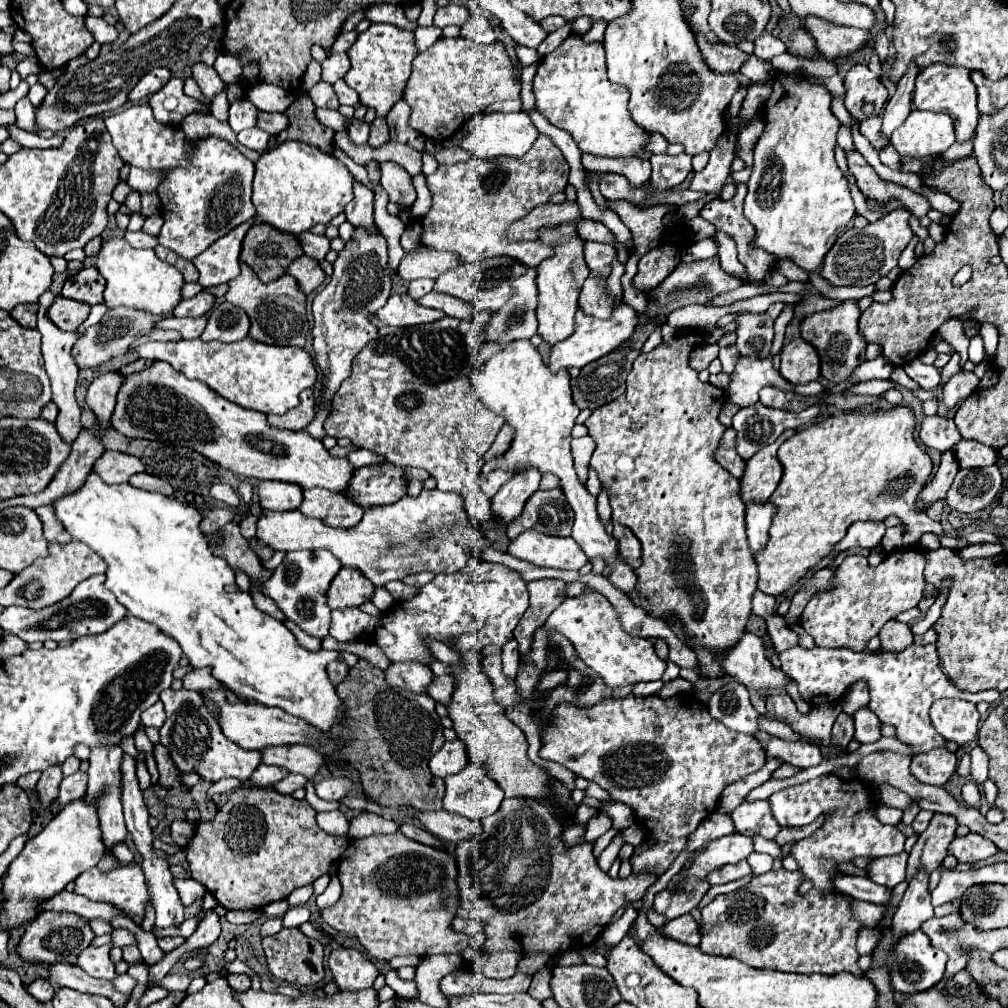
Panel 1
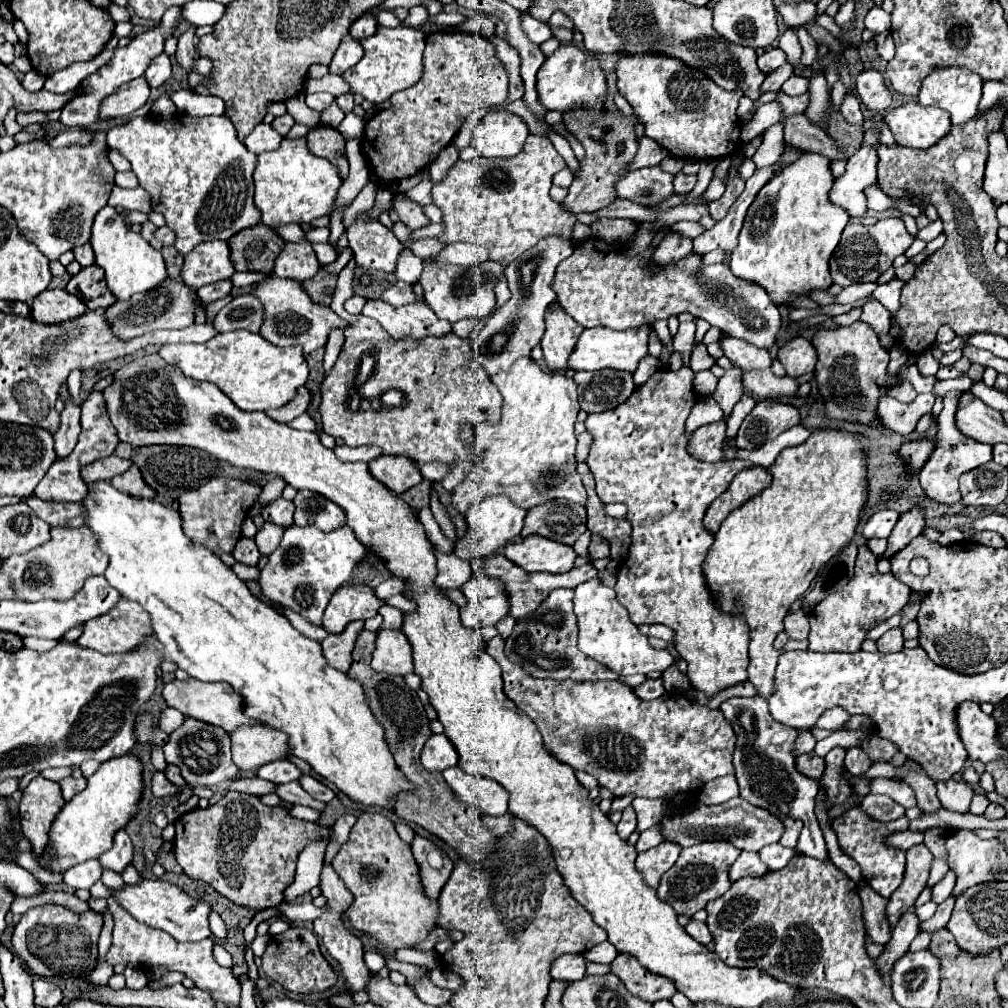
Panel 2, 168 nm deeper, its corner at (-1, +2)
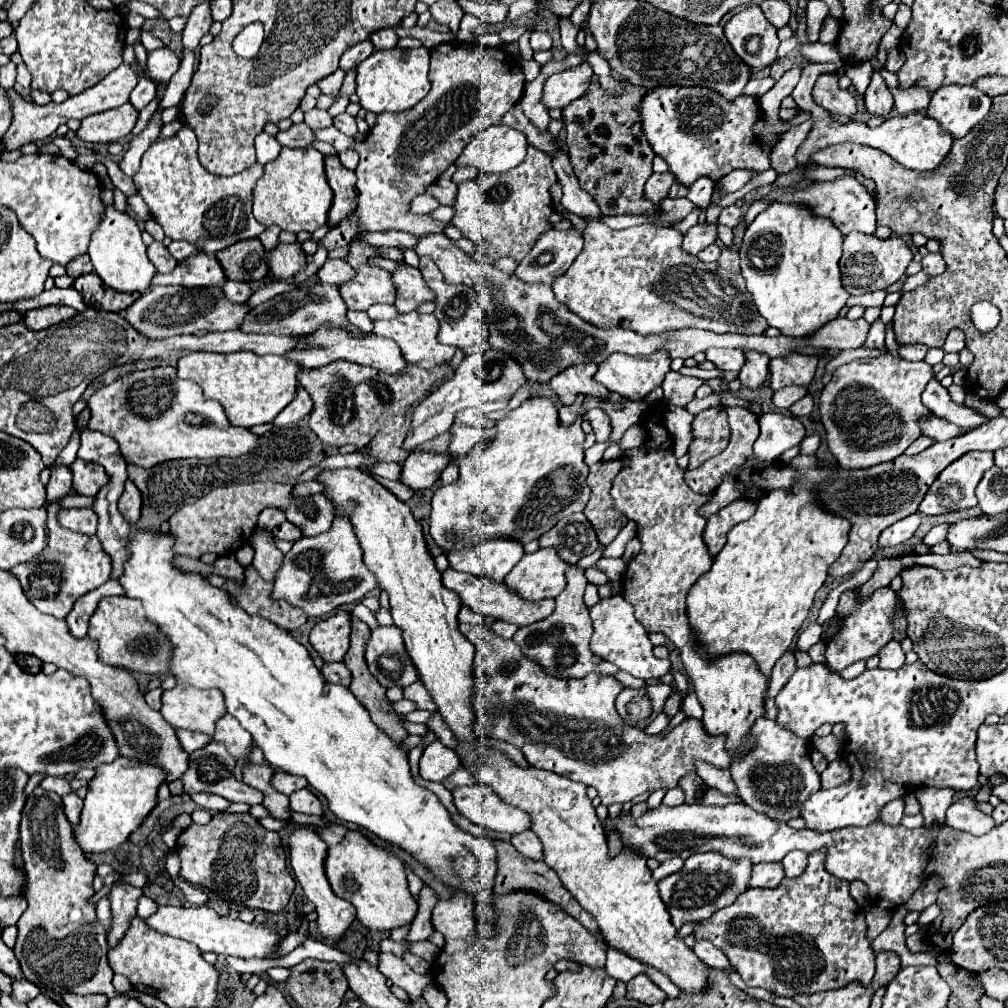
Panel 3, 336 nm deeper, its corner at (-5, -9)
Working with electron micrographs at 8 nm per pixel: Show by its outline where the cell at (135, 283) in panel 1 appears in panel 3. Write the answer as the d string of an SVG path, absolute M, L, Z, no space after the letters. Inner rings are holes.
M105 205L103 217L99 227L91 235L91 243L87 249L93 271L115 291L147 291L151 285L151 277L157 273L153 263L147 259L147 245L141 239L141 231L137 227L137 221L123 213L117 211L115 205Z

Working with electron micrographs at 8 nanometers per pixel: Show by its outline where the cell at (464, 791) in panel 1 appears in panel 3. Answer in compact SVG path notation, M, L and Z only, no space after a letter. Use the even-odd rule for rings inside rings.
M487 785L457 787L453 791L453 803L463 817L477 823L481 829L511 835L531 829L531 817L525 811L505 803Z

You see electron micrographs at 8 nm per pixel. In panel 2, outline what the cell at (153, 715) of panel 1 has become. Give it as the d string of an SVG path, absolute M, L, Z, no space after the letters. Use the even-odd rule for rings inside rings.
M165 708L165 710L161 710L161 714L157 716L157 726L163 730L163 732L173 732L175 728L179 728L179 724L183 724L183 720L185 720L185 716L179 712L179 710L175 710L175 708Z

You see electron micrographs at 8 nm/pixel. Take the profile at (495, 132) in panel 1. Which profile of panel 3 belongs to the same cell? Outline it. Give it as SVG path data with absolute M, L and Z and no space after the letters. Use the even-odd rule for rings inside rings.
M497 125L481 131L457 157L457 167L475 167L479 173L505 173L525 159L527 139L521 131Z

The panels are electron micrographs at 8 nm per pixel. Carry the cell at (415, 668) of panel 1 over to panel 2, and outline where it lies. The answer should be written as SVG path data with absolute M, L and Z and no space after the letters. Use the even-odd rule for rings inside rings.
M379 630L377 648L373 652L371 668L385 674L411 674L413 672L413 648L403 632Z

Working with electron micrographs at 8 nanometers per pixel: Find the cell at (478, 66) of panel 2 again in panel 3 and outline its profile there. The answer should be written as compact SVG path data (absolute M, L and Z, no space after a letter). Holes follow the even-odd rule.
M443 43L431 49L429 69L431 91L411 109L401 113L381 113L375 127L365 141L357 143L335 127L315 131L319 141L331 143L337 153L353 149L359 155L357 211L339 227L319 241L327 251L345 247L357 233L367 231L407 231L415 237L443 233L447 225L429 215L415 215L409 211L411 199L425 193L437 177L455 163L459 151L483 129L499 125L501 117L523 97L525 77L521 65L503 49L483 47L479 43Z

